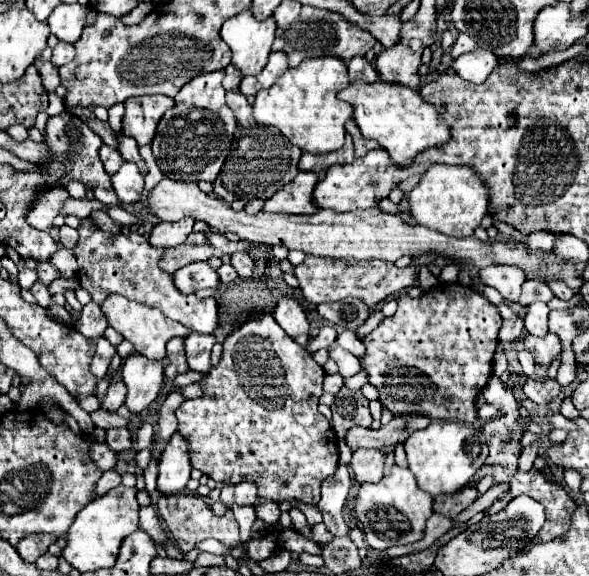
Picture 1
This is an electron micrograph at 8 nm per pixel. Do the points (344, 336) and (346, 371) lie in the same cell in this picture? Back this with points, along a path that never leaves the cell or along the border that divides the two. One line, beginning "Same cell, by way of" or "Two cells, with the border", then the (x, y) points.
Two cells, with the border (334, 344), (343, 347), (343, 349), (350, 351), (351, 353), (353, 353), (353, 355), (356, 355), (358, 358), (360, 358)

